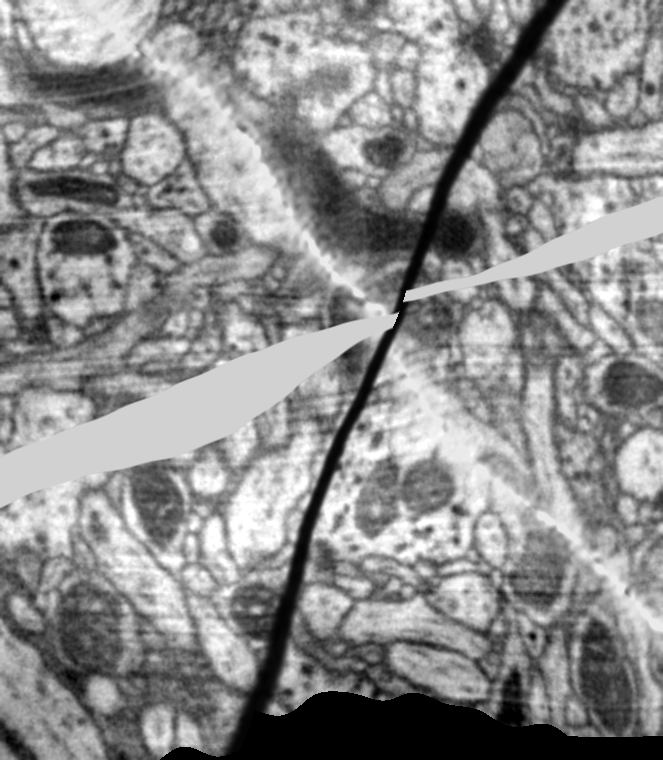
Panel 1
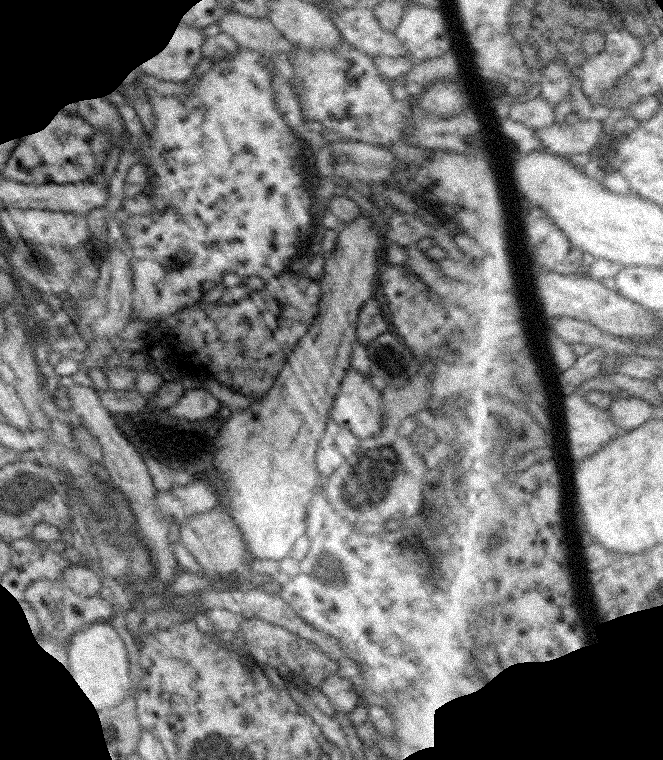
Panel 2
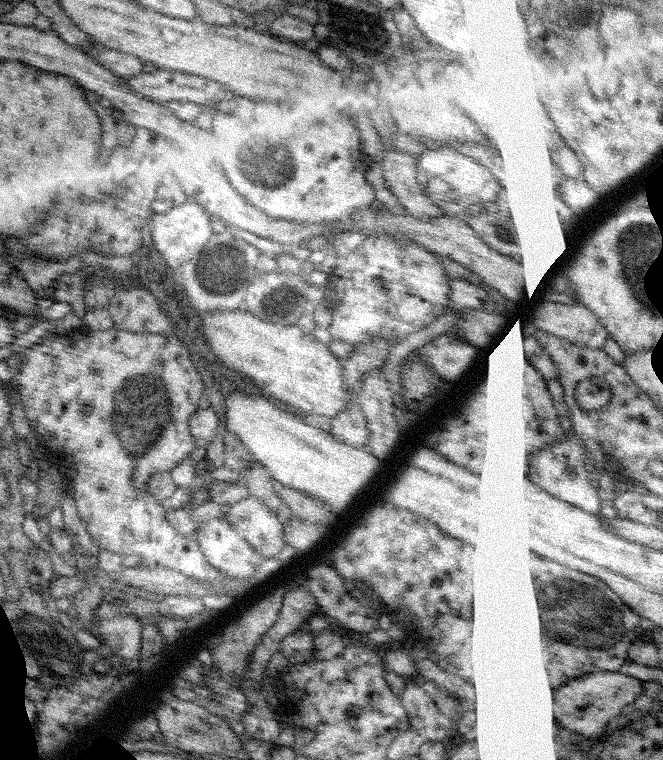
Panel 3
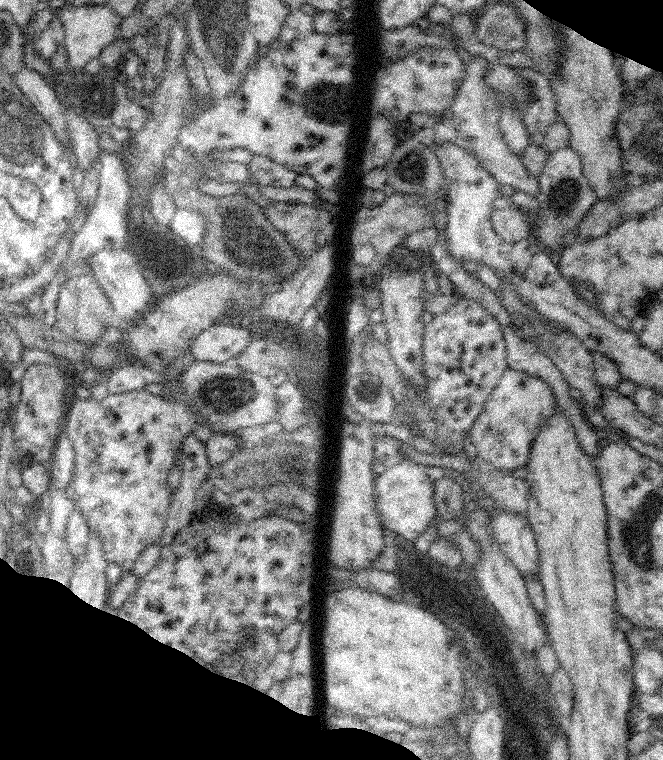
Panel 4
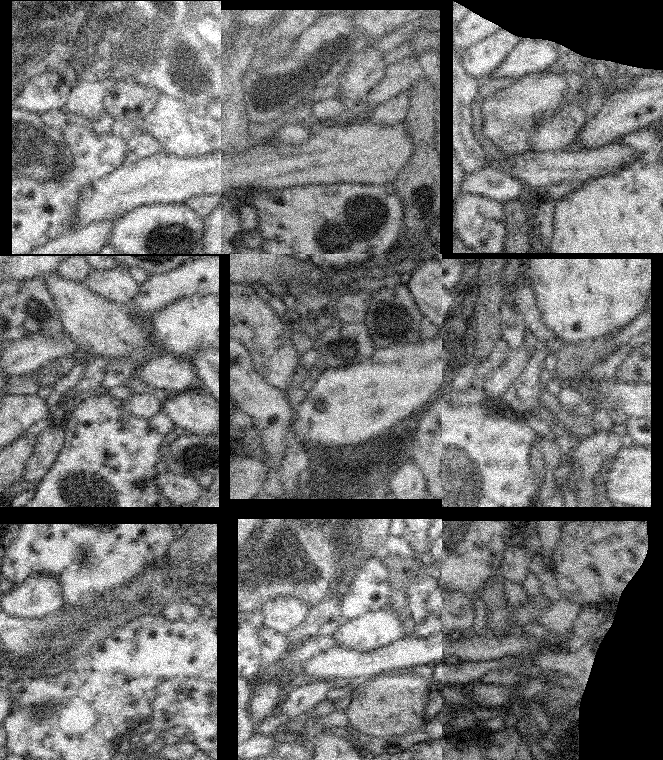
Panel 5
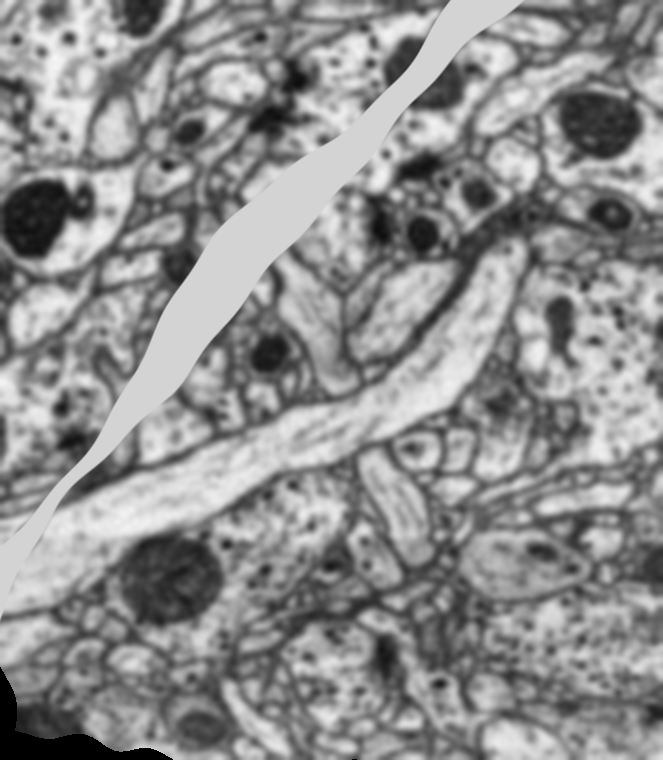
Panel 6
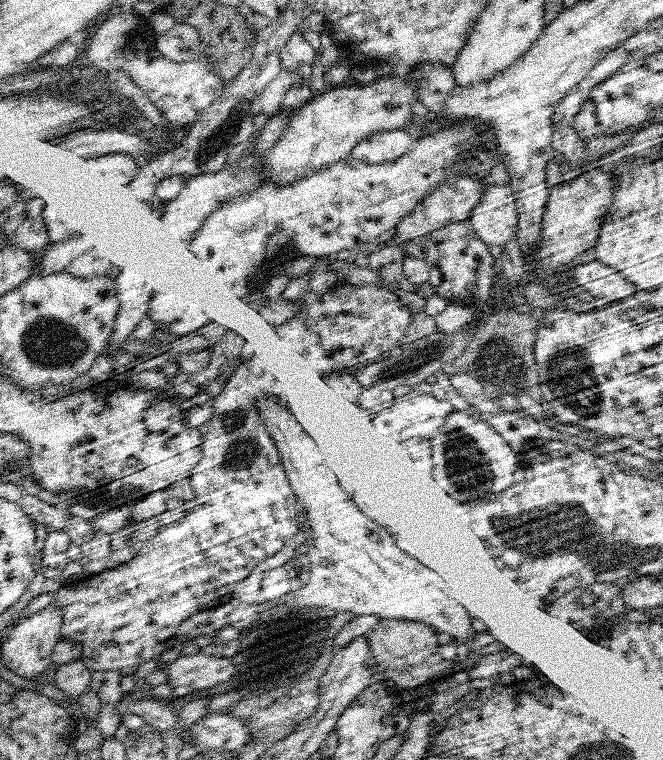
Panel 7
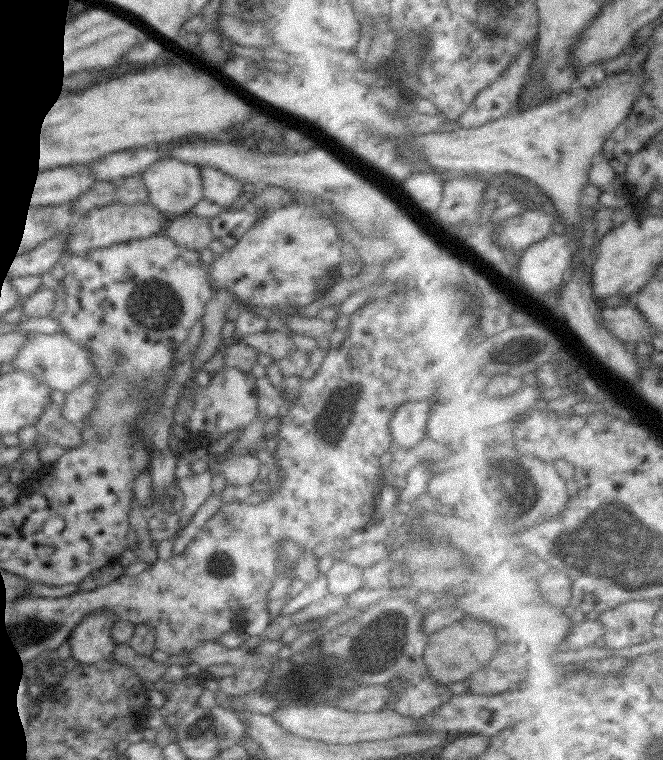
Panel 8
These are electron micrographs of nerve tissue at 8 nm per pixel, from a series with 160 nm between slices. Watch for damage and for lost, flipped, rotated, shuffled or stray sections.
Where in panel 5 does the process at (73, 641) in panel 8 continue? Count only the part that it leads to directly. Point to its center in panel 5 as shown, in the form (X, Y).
(38, 597)

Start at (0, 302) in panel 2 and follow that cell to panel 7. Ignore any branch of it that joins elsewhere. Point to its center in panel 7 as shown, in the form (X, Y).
(73, 680)

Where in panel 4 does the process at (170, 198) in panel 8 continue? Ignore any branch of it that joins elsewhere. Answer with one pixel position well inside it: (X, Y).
(565, 198)

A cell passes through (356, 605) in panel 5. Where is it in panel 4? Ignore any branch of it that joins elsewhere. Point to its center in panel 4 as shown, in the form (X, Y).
(221, 343)

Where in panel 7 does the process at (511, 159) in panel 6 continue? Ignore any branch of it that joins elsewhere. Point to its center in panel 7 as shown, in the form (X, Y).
(495, 219)

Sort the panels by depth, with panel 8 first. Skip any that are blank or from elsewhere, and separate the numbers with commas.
8, 7, 2, 4, 1, 5, 3, 6

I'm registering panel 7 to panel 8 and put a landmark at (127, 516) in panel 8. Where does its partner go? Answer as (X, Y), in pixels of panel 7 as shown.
(42, 544)

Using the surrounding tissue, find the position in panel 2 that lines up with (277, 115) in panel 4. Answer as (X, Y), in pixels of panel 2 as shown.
(169, 277)

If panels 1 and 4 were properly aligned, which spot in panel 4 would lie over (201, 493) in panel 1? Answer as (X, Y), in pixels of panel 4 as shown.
(497, 221)

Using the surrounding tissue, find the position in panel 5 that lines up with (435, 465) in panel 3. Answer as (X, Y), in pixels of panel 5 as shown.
(126, 575)

